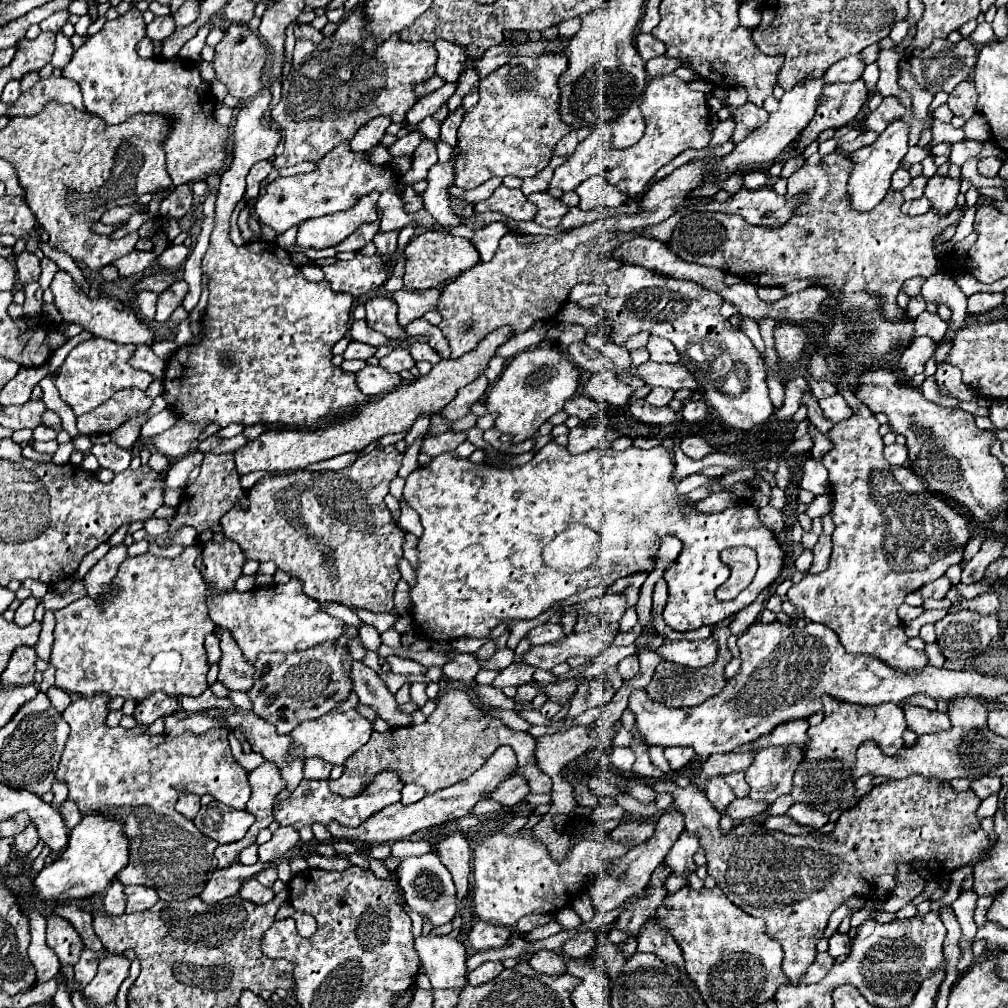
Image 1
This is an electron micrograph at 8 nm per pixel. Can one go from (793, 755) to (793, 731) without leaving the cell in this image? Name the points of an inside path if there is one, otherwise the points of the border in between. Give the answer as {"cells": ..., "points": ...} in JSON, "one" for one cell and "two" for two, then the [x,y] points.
{"cells":"two","points":[[753,752],[756,750],[761,750],[765,747],[769,748],[774,746],[787,746],[792,744],[800,745],[807,743]]}

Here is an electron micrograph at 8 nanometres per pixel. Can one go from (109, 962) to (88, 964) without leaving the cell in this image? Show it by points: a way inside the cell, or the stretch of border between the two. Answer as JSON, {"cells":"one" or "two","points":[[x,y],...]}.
{"cells":"two","points":[[82,992],[84,991],[84,988],[86,988],[86,986],[88,986],[88,984],[96,977],[99,966],[98,955]]}

